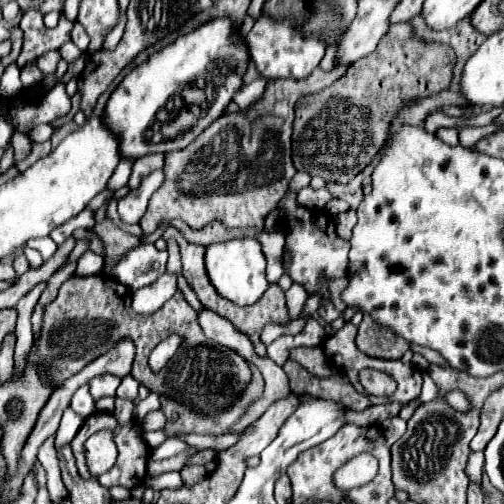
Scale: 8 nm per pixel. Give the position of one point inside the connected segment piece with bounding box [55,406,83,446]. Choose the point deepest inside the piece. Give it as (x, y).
(70, 422)

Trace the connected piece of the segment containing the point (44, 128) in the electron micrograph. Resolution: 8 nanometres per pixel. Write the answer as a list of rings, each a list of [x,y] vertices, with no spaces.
[[[41,124],[39,128],[35,128],[31,134],[29,134],[29,138],[33,140],[33,142],[45,142],[45,140],[49,140],[51,138],[51,134],[53,134],[53,128],[49,126],[49,124]]]

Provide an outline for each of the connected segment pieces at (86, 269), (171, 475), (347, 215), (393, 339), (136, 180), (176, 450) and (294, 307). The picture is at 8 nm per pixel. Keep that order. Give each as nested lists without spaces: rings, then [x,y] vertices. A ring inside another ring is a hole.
[[[85,252],[81,258],[79,258],[79,264],[77,264],[77,276],[93,276],[93,274],[99,274],[103,268],[103,258],[93,254],[93,252]]]
[[[169,472],[161,474],[157,477],[146,479],[144,481],[146,487],[152,487],[155,491],[162,491],[166,488],[178,489],[183,486],[183,481],[179,472]]]
[[[355,210],[337,214],[335,222],[337,222],[337,234],[339,234],[341,238],[349,240],[349,238],[351,238],[351,232],[353,232],[353,226],[357,224],[357,214],[355,214]]]
[[[363,314],[363,322],[357,334],[357,346],[367,356],[375,358],[401,358],[409,350],[409,342],[405,338],[391,334],[383,326],[377,326],[369,314]]]
[[[151,154],[151,156],[143,156],[143,158],[135,160],[133,174],[131,174],[131,180],[129,180],[129,190],[135,190],[141,184],[141,180],[147,174],[151,174],[153,170],[163,168],[163,162],[165,162],[165,156],[163,154]]]
[[[177,437],[168,438],[163,444],[152,450],[150,457],[154,460],[162,460],[180,454],[189,449],[189,447]]]
[[[293,284],[285,294],[287,294],[287,310],[289,310],[289,316],[291,316],[291,320],[297,320],[303,314],[303,306],[307,302],[307,292],[305,292],[303,286]]]

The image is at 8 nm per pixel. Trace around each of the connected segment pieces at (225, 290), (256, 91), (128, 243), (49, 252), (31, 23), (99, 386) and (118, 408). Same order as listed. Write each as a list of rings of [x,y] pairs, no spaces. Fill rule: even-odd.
[[[233,238],[225,242],[213,242],[205,246],[205,272],[209,274],[209,282],[223,298],[233,302],[235,306],[251,306],[257,302],[269,282],[265,278],[265,256],[261,252],[261,244],[255,238]]]
[[[259,78],[251,84],[245,84],[237,94],[235,94],[235,104],[241,108],[241,110],[249,110],[255,102],[259,102],[263,98],[263,92],[265,92],[265,80]]]
[[[105,216],[103,222],[99,222],[93,230],[101,236],[105,244],[105,262],[111,262],[111,264],[115,264],[115,260],[119,260],[127,250],[141,244],[137,236],[117,228],[109,216]]]
[[[49,236],[29,240],[27,242],[27,246],[29,246],[29,248],[33,248],[33,250],[37,250],[37,252],[43,256],[43,260],[49,260],[49,258],[55,254],[55,250],[57,250],[55,242],[53,242]]]
[[[25,10],[25,16],[21,18],[23,50],[19,54],[19,66],[25,68],[27,64],[35,62],[41,54],[45,54],[49,50],[59,50],[69,40],[71,28],[73,28],[73,22],[69,22],[65,16],[61,16],[59,26],[51,30],[43,24],[41,12]]]
[[[101,374],[101,376],[95,376],[91,382],[91,396],[95,400],[99,400],[101,396],[115,396],[115,390],[119,386],[119,376],[113,376],[113,374]]]
[[[115,398],[115,418],[119,424],[127,424],[133,420],[133,408],[135,404],[131,400],[123,400],[123,398]]]

